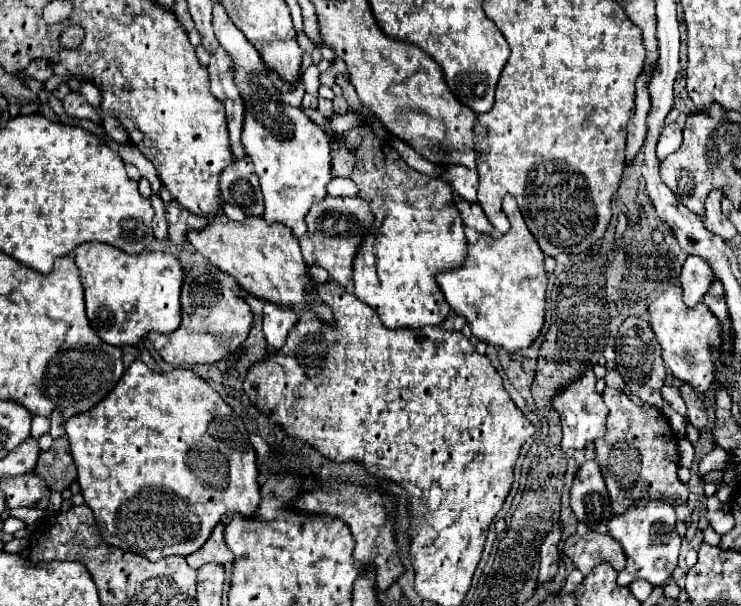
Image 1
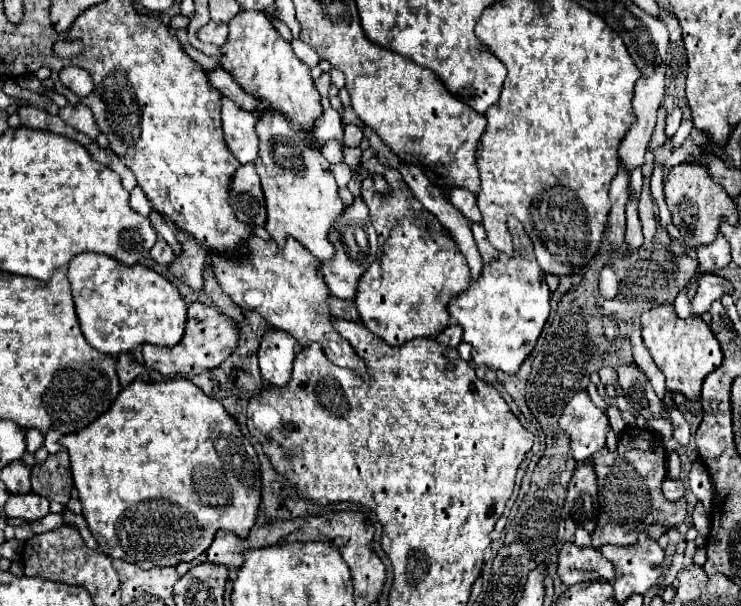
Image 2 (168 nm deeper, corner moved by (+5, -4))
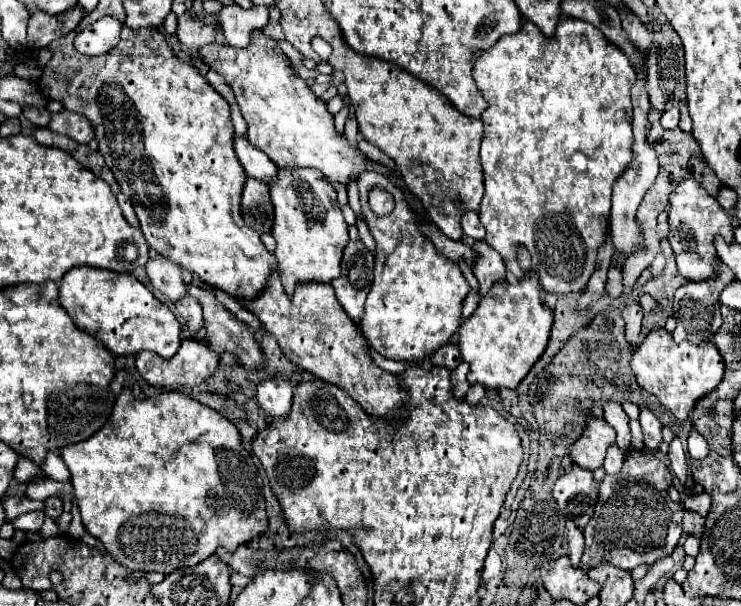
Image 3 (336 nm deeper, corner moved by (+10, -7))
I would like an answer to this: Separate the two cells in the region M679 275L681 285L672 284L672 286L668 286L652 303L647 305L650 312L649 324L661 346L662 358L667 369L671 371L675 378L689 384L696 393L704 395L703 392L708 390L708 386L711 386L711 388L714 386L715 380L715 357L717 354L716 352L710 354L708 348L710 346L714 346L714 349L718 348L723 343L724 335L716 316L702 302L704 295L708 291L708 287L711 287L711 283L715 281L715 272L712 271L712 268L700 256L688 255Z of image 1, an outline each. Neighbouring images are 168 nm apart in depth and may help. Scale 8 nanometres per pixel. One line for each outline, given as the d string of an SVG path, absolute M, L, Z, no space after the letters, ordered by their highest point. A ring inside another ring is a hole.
M688 255L680 271L683 301L690 308L703 301L704 295L715 281L715 272L700 256Z
M672 284L647 305L650 312L649 324L661 346L664 364L683 383L689 384L696 393L704 395L708 386L714 386L716 352L710 354L708 348L718 348L723 343L723 330L712 311L703 302L690 308L683 301L681 285Z

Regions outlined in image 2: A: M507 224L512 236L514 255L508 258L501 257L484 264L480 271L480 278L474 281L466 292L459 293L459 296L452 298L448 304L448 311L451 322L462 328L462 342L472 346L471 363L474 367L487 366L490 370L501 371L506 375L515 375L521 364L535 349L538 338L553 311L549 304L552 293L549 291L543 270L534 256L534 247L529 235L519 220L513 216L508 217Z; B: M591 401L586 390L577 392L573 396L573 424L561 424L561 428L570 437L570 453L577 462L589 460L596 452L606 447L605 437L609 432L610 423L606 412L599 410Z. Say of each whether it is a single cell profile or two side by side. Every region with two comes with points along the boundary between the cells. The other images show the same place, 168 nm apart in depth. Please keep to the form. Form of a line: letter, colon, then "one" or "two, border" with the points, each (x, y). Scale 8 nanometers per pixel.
A: one
B: one

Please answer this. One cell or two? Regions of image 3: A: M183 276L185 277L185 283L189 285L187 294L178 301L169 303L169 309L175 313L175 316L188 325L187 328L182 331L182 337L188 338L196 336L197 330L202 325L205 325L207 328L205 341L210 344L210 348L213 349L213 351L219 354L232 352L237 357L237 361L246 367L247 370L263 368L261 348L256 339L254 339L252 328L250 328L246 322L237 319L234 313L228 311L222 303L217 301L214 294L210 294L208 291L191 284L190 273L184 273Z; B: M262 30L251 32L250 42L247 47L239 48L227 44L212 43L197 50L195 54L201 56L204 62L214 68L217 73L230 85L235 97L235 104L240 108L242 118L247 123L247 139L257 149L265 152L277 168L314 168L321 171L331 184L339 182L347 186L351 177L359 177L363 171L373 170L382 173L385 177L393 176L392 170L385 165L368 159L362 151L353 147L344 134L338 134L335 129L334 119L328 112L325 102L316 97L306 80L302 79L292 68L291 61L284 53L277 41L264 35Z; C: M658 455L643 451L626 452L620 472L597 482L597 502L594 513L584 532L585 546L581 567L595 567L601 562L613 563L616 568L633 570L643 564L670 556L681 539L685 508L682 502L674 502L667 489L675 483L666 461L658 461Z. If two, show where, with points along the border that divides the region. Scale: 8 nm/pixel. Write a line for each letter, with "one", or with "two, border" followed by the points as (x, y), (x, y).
A: two, border (187, 294), (191, 294), (201, 306), (204, 324)
B: one
C: one

